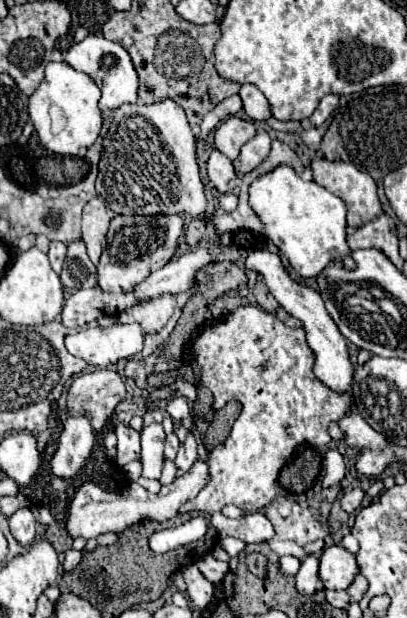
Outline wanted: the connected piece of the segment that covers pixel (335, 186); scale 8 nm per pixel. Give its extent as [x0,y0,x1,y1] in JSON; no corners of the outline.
[311,159,383,227]

